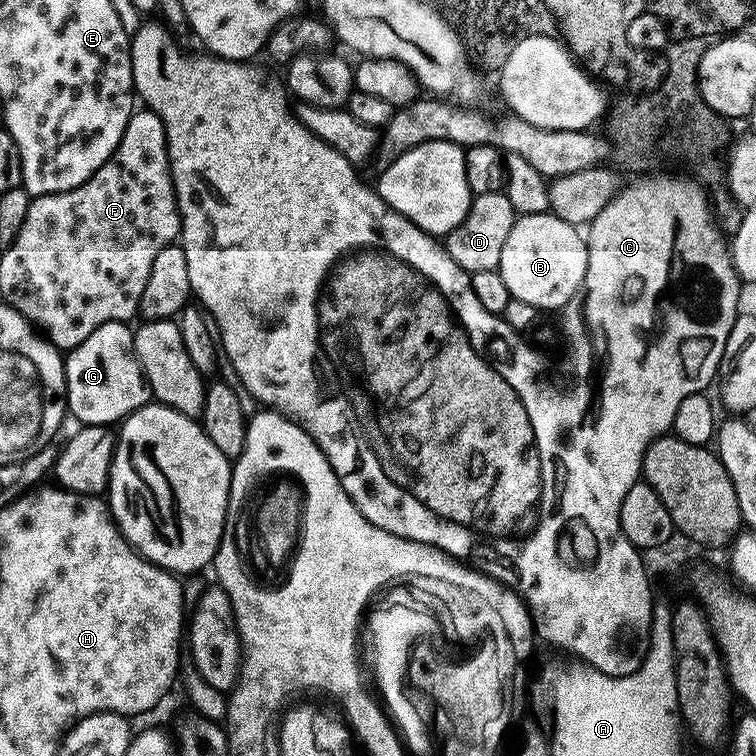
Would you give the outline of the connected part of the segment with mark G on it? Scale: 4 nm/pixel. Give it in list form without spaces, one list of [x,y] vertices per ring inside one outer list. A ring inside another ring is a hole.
[[[119,320],[106,322],[98,326],[86,342],[67,353],[64,362],[64,380],[68,384],[66,408],[80,419],[81,425],[112,426],[149,403],[150,389],[132,350],[133,329],[128,327]]]

